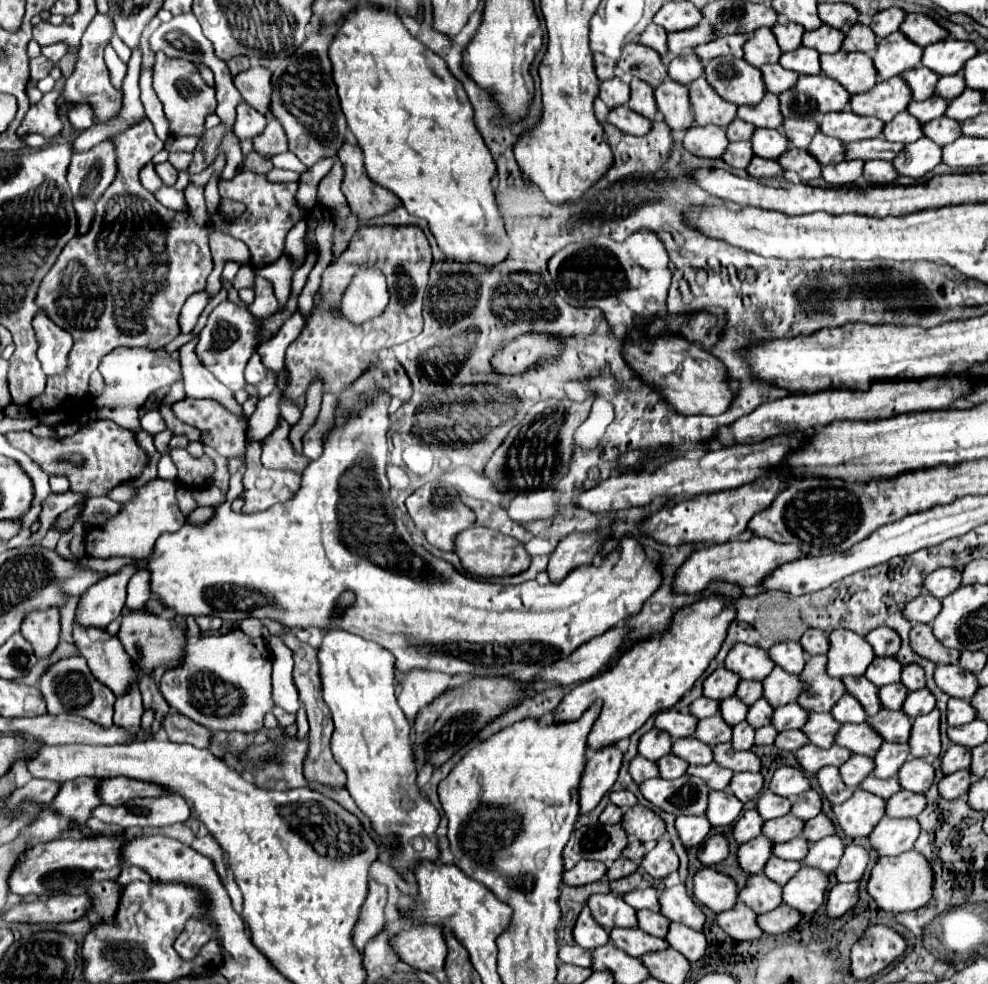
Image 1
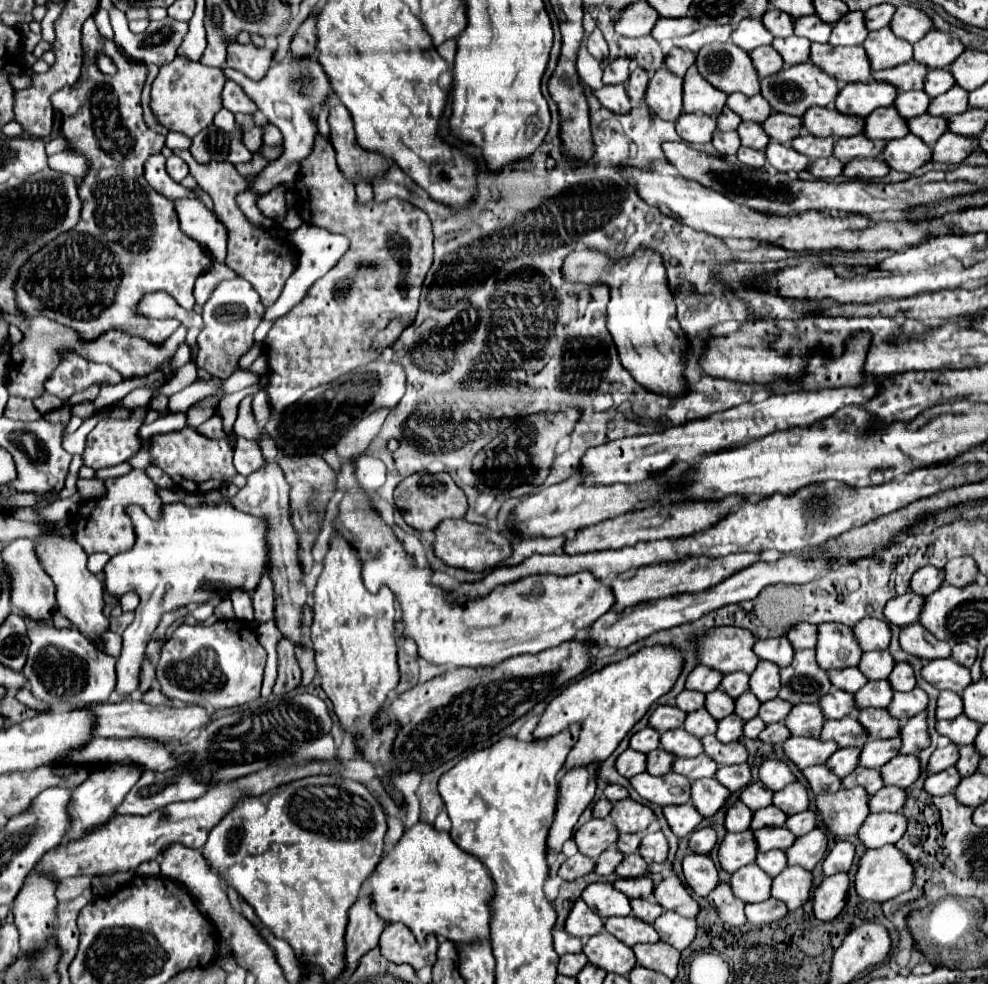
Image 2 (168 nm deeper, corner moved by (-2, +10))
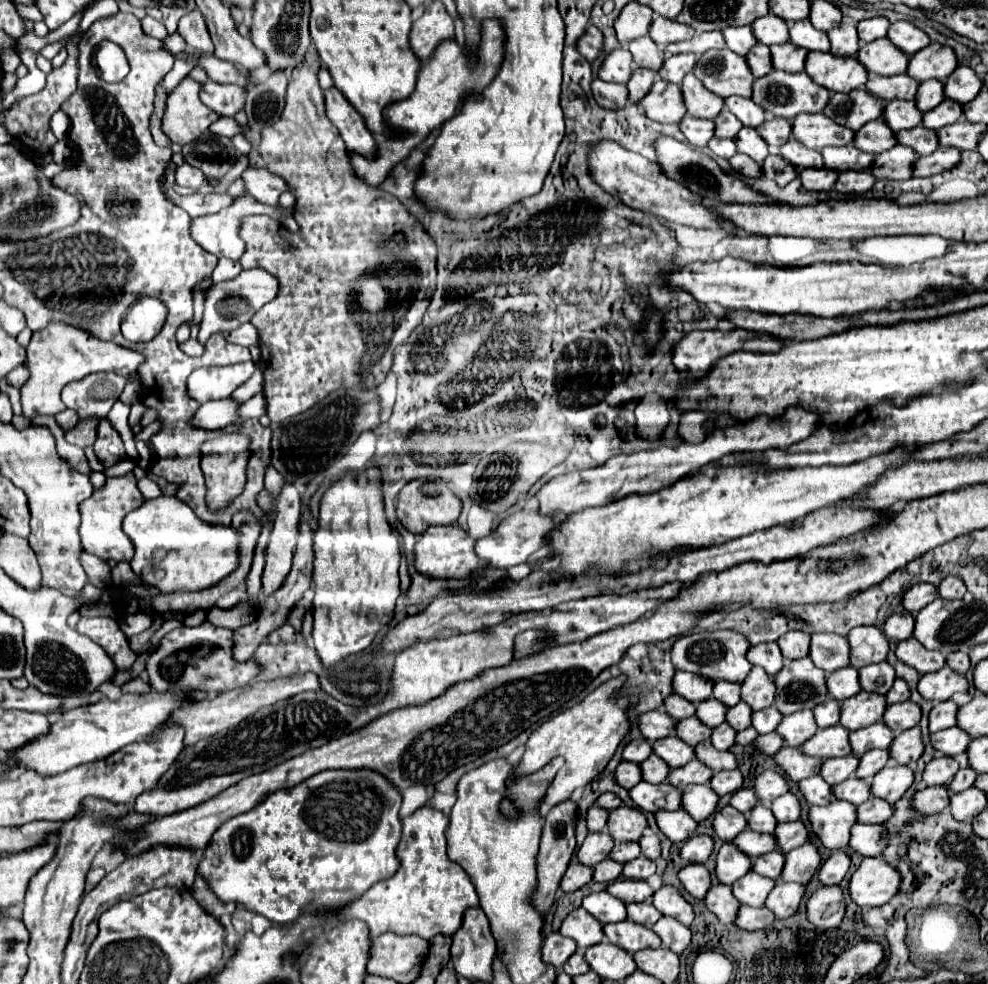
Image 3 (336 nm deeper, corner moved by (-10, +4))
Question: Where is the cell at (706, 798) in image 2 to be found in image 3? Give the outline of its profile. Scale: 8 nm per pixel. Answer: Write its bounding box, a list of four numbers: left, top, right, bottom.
[683,784,719,822]

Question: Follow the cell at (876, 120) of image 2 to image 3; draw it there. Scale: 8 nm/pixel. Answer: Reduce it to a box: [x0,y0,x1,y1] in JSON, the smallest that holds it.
[855,118,897,154]

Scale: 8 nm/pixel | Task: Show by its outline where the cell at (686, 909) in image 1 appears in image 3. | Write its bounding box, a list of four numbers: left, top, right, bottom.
[653,886,695,926]

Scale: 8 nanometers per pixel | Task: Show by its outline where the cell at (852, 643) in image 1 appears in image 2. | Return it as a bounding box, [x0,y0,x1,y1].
[815,622,861,670]

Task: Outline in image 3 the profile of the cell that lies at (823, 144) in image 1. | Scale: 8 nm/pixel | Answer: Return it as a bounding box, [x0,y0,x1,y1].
[779,138,823,168]

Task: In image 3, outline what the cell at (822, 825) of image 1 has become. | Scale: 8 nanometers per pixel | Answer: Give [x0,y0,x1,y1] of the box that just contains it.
[775,820,809,854]

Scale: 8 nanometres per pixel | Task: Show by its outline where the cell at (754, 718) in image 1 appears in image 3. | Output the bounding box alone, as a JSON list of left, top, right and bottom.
[725,702,753,730]

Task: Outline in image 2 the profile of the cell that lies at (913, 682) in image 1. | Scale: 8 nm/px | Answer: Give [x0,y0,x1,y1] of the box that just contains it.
[889,662,915,692]

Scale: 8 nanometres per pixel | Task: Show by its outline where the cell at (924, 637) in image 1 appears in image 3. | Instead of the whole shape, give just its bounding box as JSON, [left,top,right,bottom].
[895,636,945,676]

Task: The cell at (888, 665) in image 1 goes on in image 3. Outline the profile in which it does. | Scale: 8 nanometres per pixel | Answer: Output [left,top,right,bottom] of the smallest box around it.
[859,662,895,694]

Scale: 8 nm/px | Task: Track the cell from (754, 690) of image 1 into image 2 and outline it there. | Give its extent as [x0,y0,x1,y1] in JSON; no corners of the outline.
[721,672,749,698]

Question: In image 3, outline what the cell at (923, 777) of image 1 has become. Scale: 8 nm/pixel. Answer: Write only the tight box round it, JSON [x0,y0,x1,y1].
[871,764,915,804]

